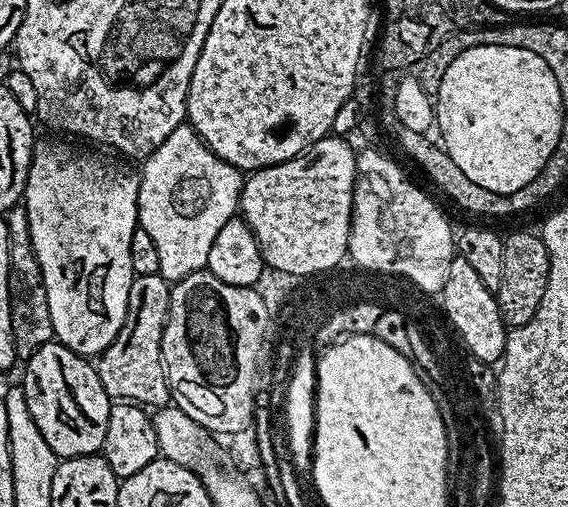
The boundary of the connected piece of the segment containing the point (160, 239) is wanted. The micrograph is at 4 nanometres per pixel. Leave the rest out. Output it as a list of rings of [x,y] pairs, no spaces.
[[[190,124],[173,128],[163,143],[147,155],[142,166],[139,180],[139,226],[149,232],[153,244],[157,244],[157,252],[161,255],[159,273],[174,284],[206,267],[209,248],[213,248],[217,232],[221,232],[221,228],[225,228],[227,221],[236,217],[240,209],[239,195],[243,192],[245,174],[218,158]]]

